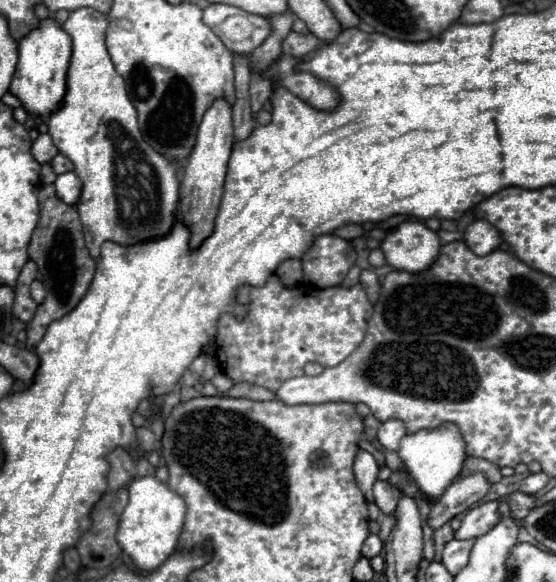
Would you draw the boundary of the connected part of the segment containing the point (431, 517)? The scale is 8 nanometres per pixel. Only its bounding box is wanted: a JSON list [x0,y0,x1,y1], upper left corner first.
[428,474,490,530]

